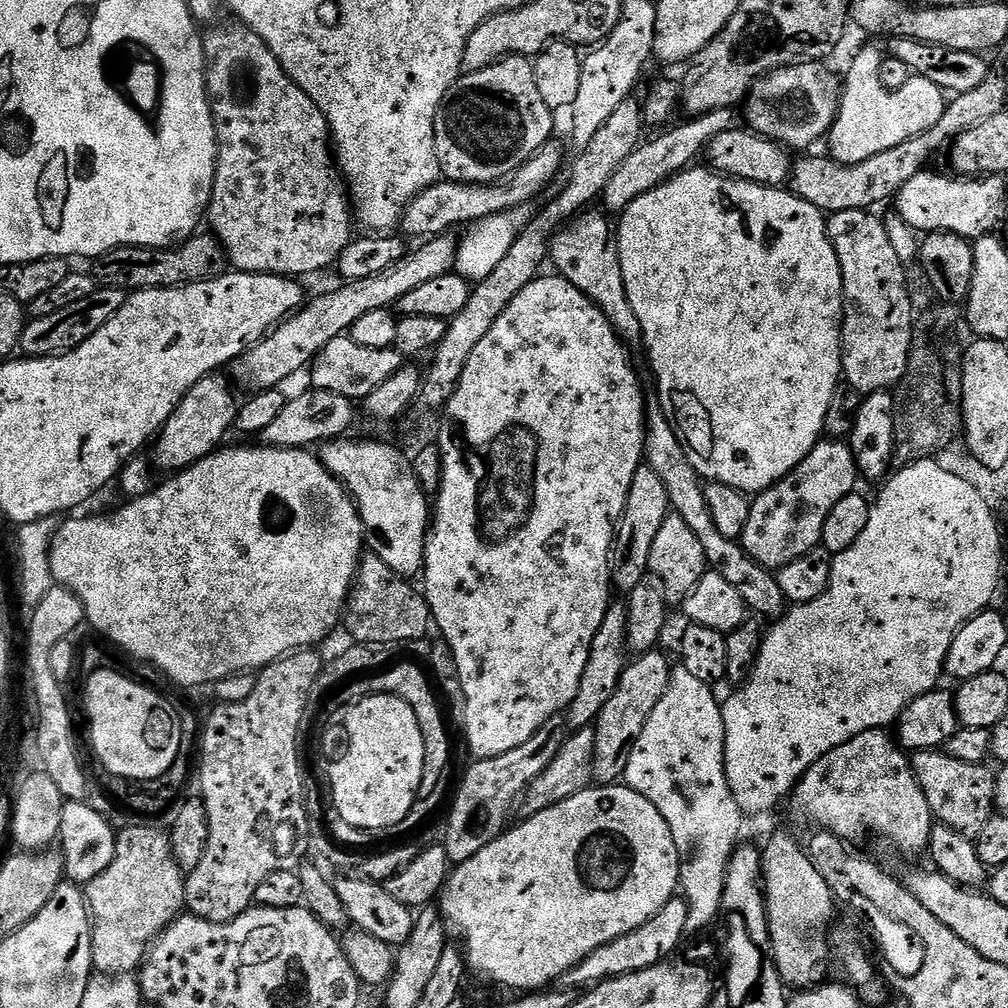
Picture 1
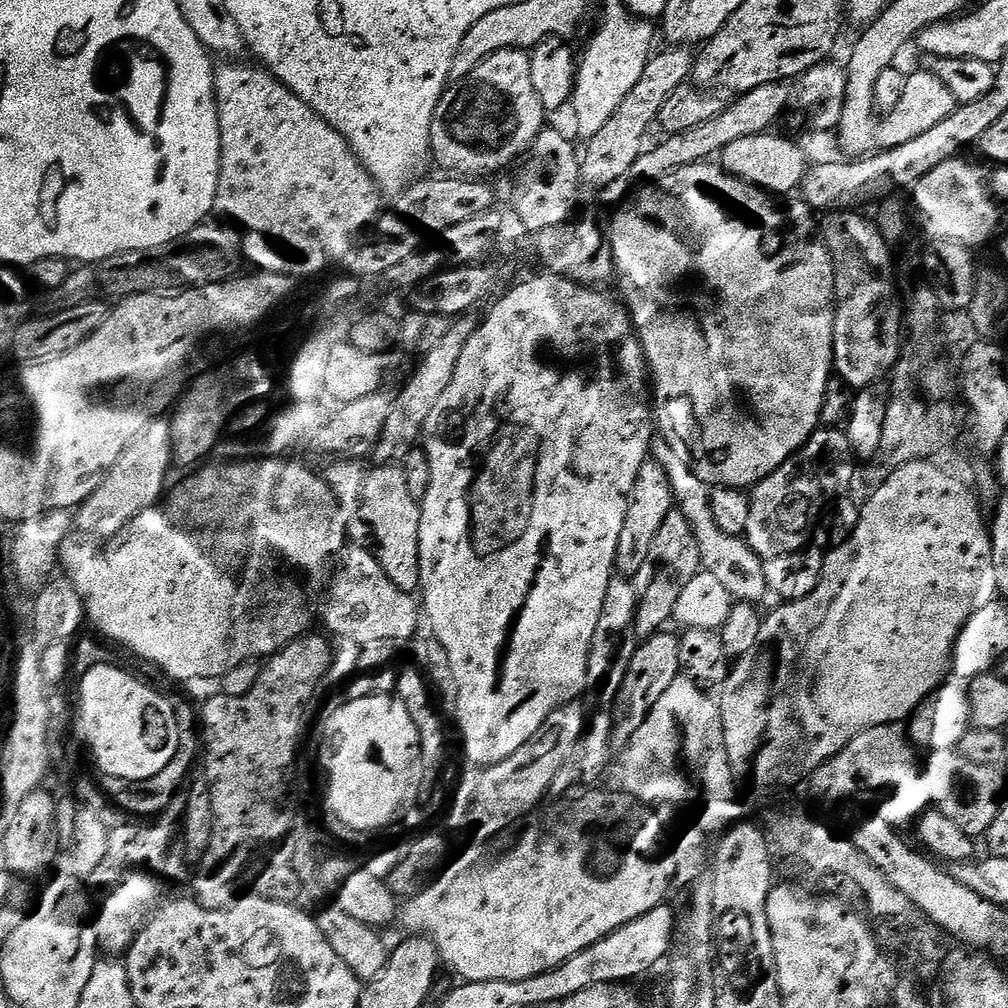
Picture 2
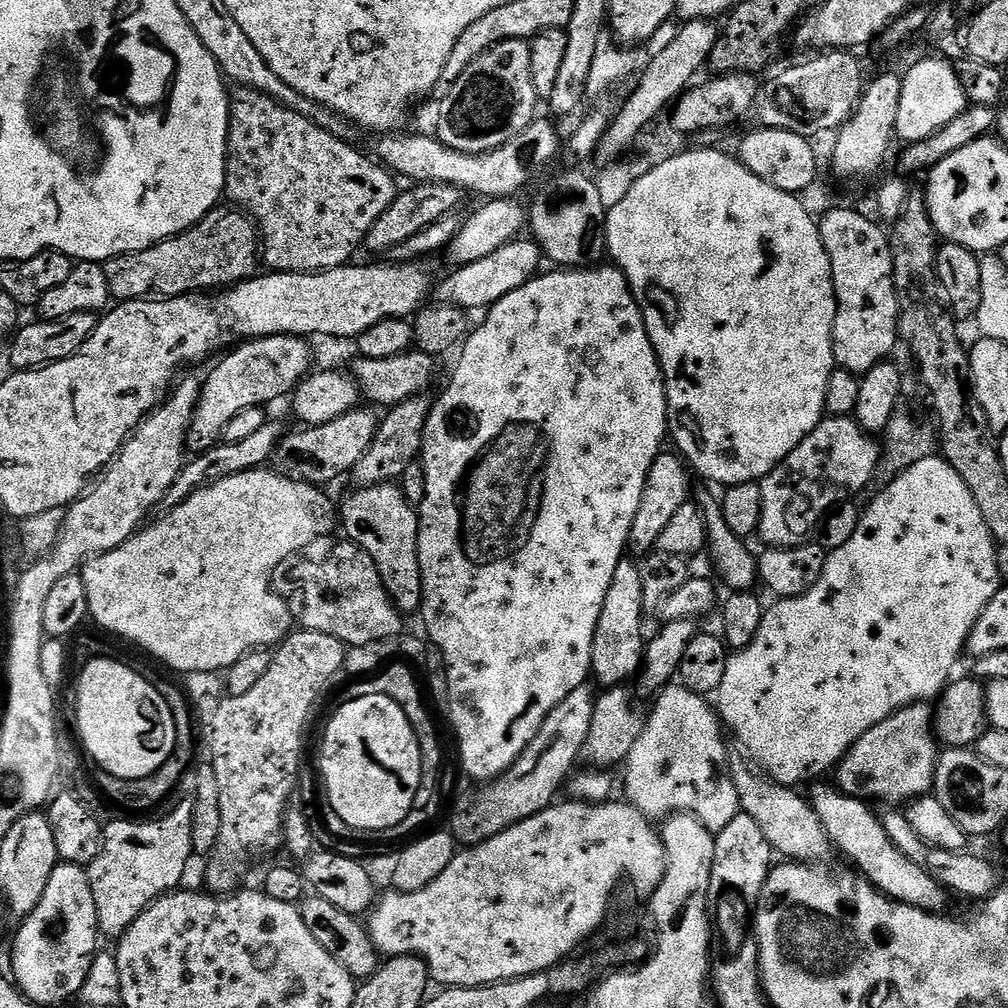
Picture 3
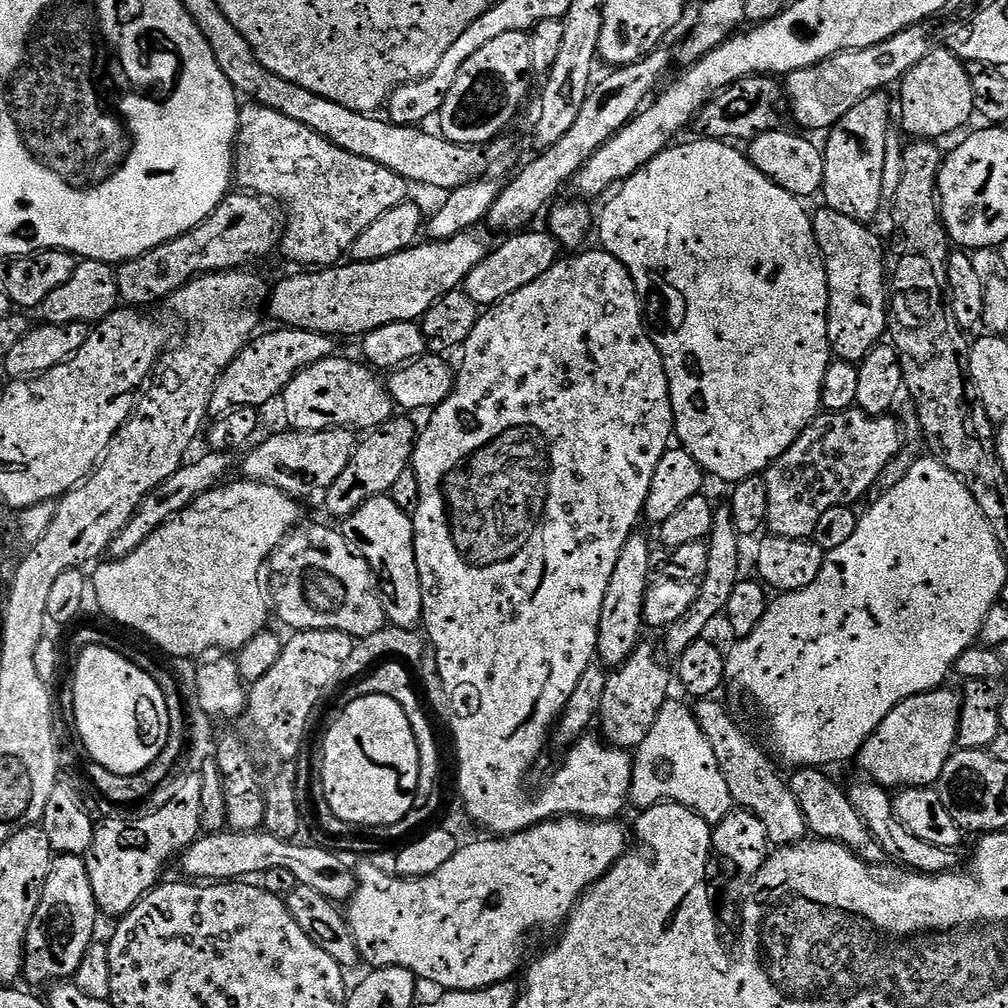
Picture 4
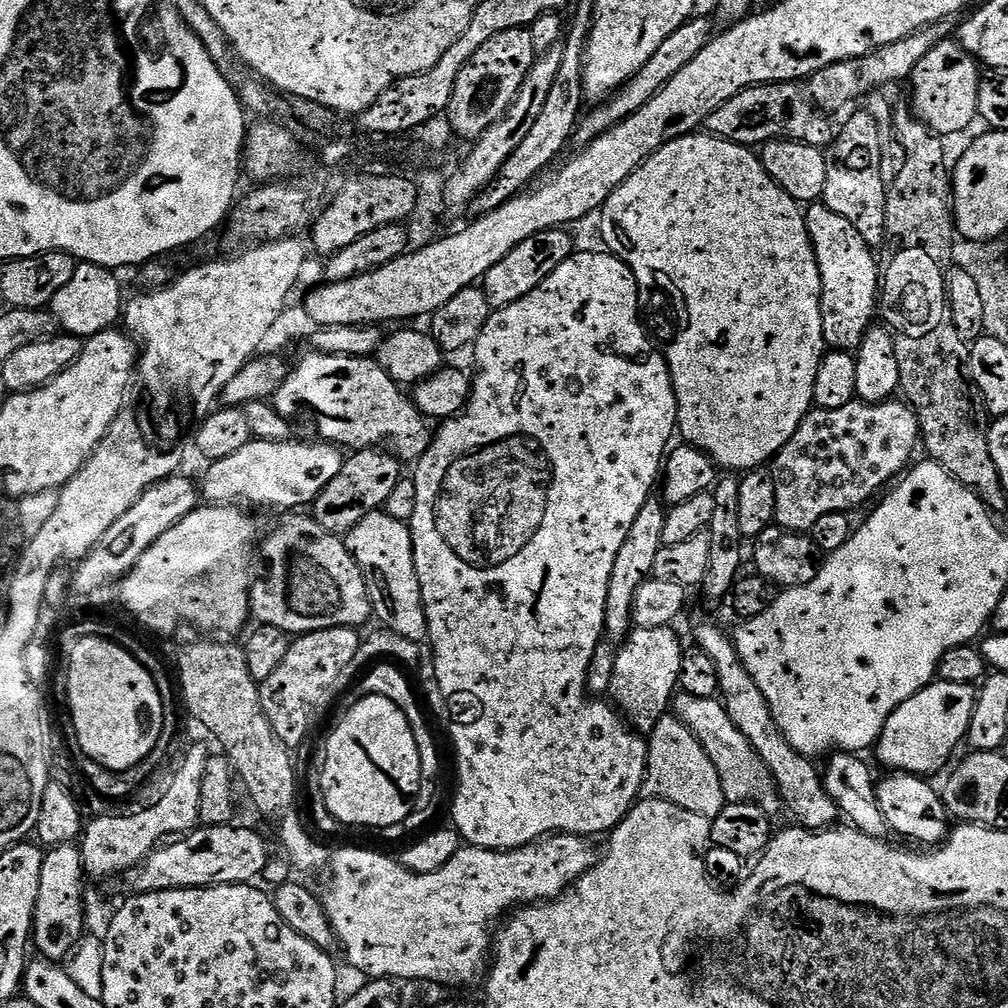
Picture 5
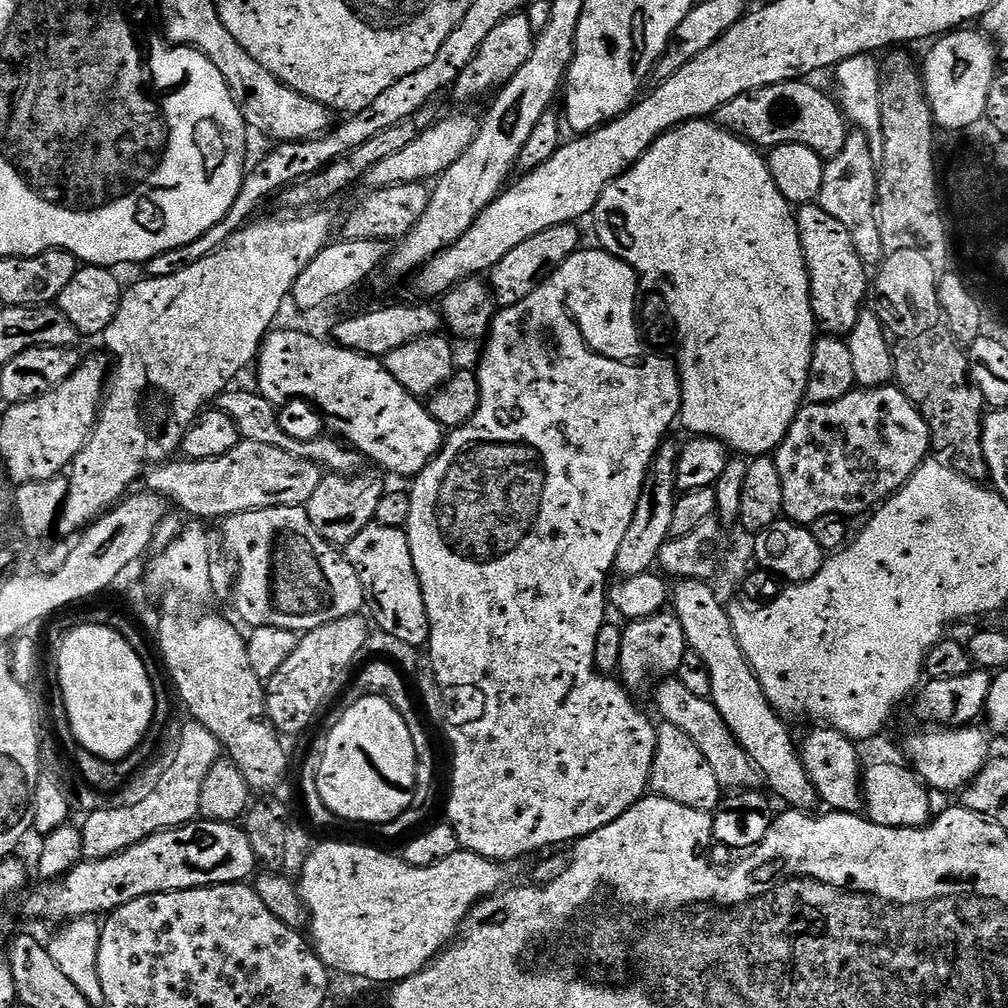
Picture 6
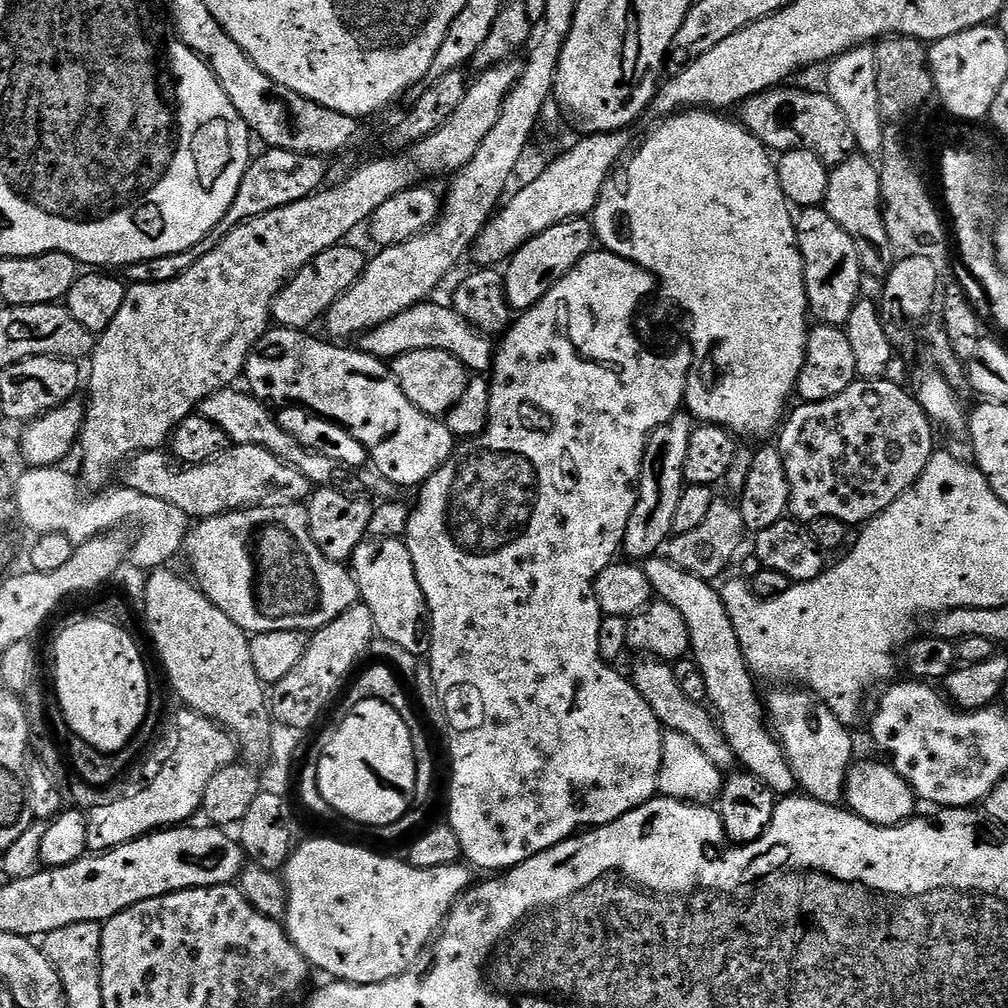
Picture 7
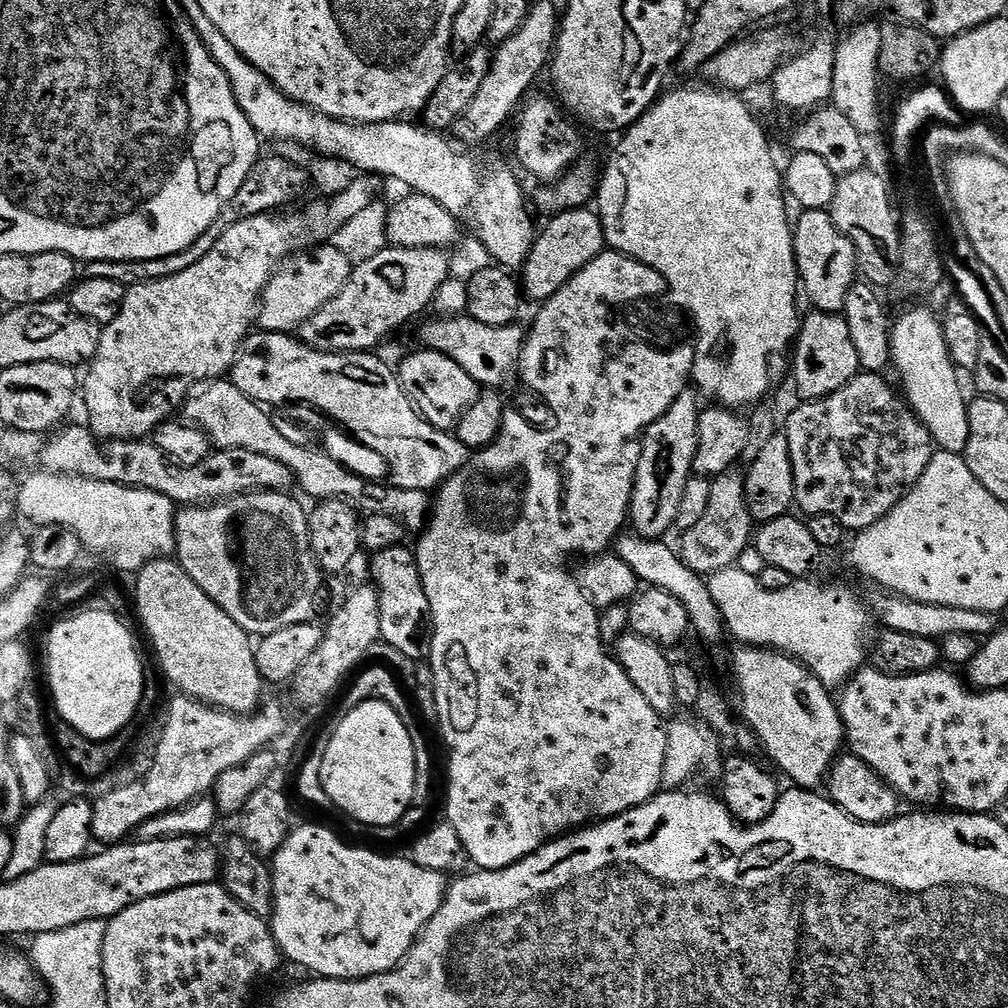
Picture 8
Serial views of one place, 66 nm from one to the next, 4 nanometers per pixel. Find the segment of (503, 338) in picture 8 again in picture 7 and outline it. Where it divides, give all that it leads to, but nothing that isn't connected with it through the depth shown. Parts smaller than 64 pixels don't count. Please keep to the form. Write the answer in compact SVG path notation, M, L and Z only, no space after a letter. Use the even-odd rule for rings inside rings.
M425 302L410 306L410 310L402 310L402 314L394 314L386 322L376 328L369 328L358 338L359 351L385 362L391 362L397 356L410 354L410 350L446 350L446 354L454 354L464 363L472 374L484 374L492 367L494 359L494 340L484 332L480 332L462 314L458 314L447 303L432 304Z

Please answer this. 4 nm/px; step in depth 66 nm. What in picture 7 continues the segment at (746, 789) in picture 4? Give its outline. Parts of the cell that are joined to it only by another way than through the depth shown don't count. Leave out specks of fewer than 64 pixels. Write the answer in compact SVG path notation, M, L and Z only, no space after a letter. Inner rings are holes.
M641 655L640 660L630 671L630 679L635 684L638 694L646 698L646 706L654 710L658 722L669 732L686 734L690 742L694 742L714 766L721 770L732 770L737 767L734 750L730 750L730 742L722 734L720 725L713 713L704 704L686 698L686 693L678 687L678 678L674 678L674 667L671 663L658 660L655 656Z

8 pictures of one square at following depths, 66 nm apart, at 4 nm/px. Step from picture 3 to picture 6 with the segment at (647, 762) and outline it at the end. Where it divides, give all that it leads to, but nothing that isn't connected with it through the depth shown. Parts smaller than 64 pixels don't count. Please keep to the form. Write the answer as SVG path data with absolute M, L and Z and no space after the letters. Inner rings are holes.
M661 723L656 733L656 753L650 788L657 796L664 796L690 810L709 814L715 813L722 799L718 778L714 778L710 762L702 758L702 750L698 750L698 746L694 746L694 742L690 742L690 738L682 734L682 730L678 730L678 726L666 723Z

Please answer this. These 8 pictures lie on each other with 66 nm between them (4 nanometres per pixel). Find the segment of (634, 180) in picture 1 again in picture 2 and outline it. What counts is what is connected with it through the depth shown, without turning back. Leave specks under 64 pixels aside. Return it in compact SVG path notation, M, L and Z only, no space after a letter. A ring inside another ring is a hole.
M828 60L817 67L812 67L790 85L787 81L767 83L754 90L739 95L734 104L729 103L716 118L710 118L691 130L682 130L682 134L665 135L661 144L649 147L634 162L631 179L655 182L667 176L668 173L688 166L719 157L730 146L730 142L738 142L738 138L750 138L754 134L769 131L772 122L778 119L788 106L788 98L793 106L800 110L812 110L810 120L813 126L824 132L837 129L840 125L842 106L845 105L845 94L848 90L847 71Z

